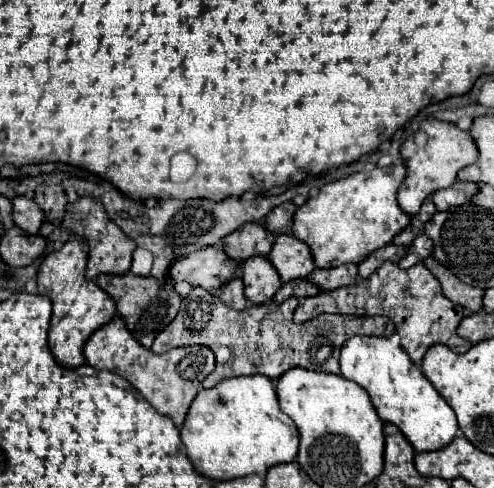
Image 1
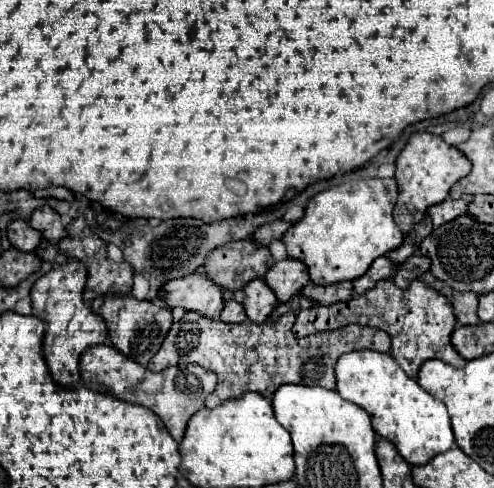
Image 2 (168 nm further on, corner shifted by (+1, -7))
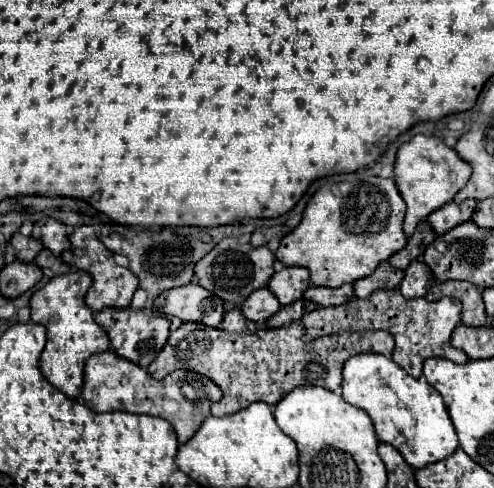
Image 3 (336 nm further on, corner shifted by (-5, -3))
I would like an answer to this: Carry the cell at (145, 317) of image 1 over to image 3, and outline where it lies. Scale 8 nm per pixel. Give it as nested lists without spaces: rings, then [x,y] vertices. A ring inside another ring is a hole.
[[[130,307],[102,309],[100,313],[96,313],[96,323],[100,323],[100,327],[104,327],[104,331],[108,333],[114,353],[140,365],[142,369],[146,369],[156,359],[156,355],[162,351],[168,339],[168,329],[170,329],[170,321],[164,315],[150,315],[144,311],[134,311]]]

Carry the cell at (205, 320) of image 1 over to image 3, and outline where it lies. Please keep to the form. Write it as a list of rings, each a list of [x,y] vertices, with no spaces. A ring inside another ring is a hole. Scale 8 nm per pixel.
[[[292,323],[280,329],[260,329],[254,335],[250,333],[228,333],[224,329],[202,329],[196,331],[194,325],[180,325],[176,331],[170,333],[164,349],[158,353],[158,357],[150,363],[148,373],[154,379],[164,379],[172,369],[190,369],[194,373],[200,373],[208,379],[212,379],[216,385],[222,387],[224,397],[218,403],[212,403],[212,415],[224,417],[238,413],[240,409],[248,407],[254,401],[264,401],[268,405],[276,405],[288,391],[296,387],[324,387],[328,391],[338,393],[342,383],[342,365],[346,359],[350,359],[356,353],[384,353],[390,355],[394,349],[394,337],[388,335],[388,331],[362,331],[362,333],[334,333],[328,337],[314,339],[310,343],[304,343],[302,339],[302,323]]]

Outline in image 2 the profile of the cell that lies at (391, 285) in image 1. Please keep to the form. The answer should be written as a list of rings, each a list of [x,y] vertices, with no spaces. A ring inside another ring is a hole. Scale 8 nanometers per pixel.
[[[382,279],[370,291],[366,291],[364,295],[356,295],[354,299],[346,303],[314,305],[310,309],[300,309],[292,331],[296,337],[306,337],[318,331],[340,329],[348,323],[368,325],[368,327],[386,331],[392,339],[390,355],[400,363],[400,367],[410,377],[416,377],[420,365],[428,359],[440,359],[452,367],[466,365],[462,355],[458,355],[458,351],[450,343],[450,335],[456,327],[452,305],[448,303],[444,295],[438,295],[438,291],[432,291],[432,287],[424,285],[420,279],[410,283],[406,291],[402,291],[400,287],[394,287],[392,279]]]

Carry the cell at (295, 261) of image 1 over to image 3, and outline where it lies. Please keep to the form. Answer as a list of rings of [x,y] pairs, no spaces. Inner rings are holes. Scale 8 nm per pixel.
[[[284,267],[280,273],[274,273],[268,283],[268,289],[276,295],[280,305],[290,305],[292,301],[300,299],[308,287],[310,281],[304,267]]]

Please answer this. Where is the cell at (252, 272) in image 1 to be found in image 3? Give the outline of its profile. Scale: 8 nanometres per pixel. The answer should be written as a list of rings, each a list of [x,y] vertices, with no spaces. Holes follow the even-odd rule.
[[[258,289],[254,291],[240,307],[242,315],[250,321],[254,321],[256,325],[264,325],[268,317],[272,317],[276,311],[280,309],[280,303],[276,297],[272,297],[272,293],[268,289]]]

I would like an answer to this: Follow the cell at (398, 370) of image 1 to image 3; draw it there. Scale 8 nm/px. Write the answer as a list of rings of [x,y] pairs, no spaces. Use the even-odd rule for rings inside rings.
[[[360,353],[350,357],[342,371],[342,399],[364,409],[376,427],[378,439],[396,447],[414,469],[442,461],[458,449],[458,435],[440,393],[424,379],[410,377],[386,355]]]

